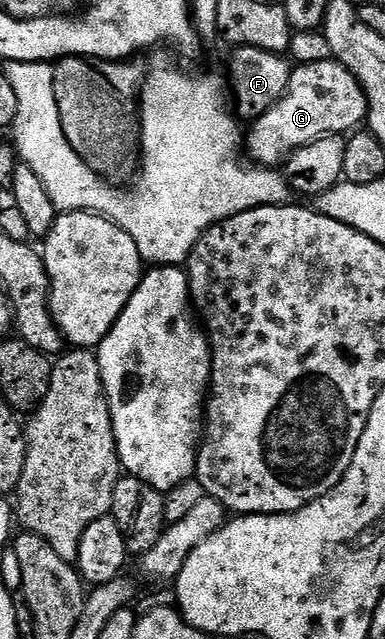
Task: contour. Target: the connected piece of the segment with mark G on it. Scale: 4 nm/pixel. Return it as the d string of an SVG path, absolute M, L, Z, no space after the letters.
M332 58L313 65L299 65L292 70L289 89L283 95L283 100L250 124L251 132L246 132L245 147L251 150L255 158L252 160L258 166L275 169L299 148L329 135L346 136L354 132L366 118L367 95L359 79L353 77L345 64Z

